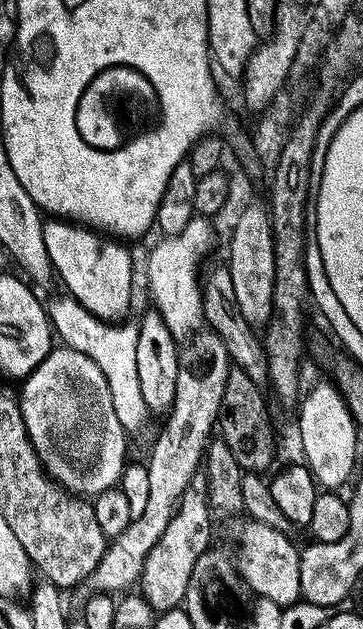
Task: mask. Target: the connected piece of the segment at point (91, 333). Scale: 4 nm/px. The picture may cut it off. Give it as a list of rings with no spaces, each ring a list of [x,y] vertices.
[[[63,297],[54,299],[52,303],[49,301],[46,306],[55,337],[71,350],[90,356],[90,360],[94,360],[94,364],[102,368],[102,376],[106,376],[106,384],[114,400],[114,412],[118,412],[118,420],[124,425],[125,431],[138,429],[143,424],[144,417],[149,417],[150,411],[146,400],[142,400],[140,369],[136,359],[137,331],[115,330],[115,325],[93,316],[85,306],[78,304],[75,298]]]

